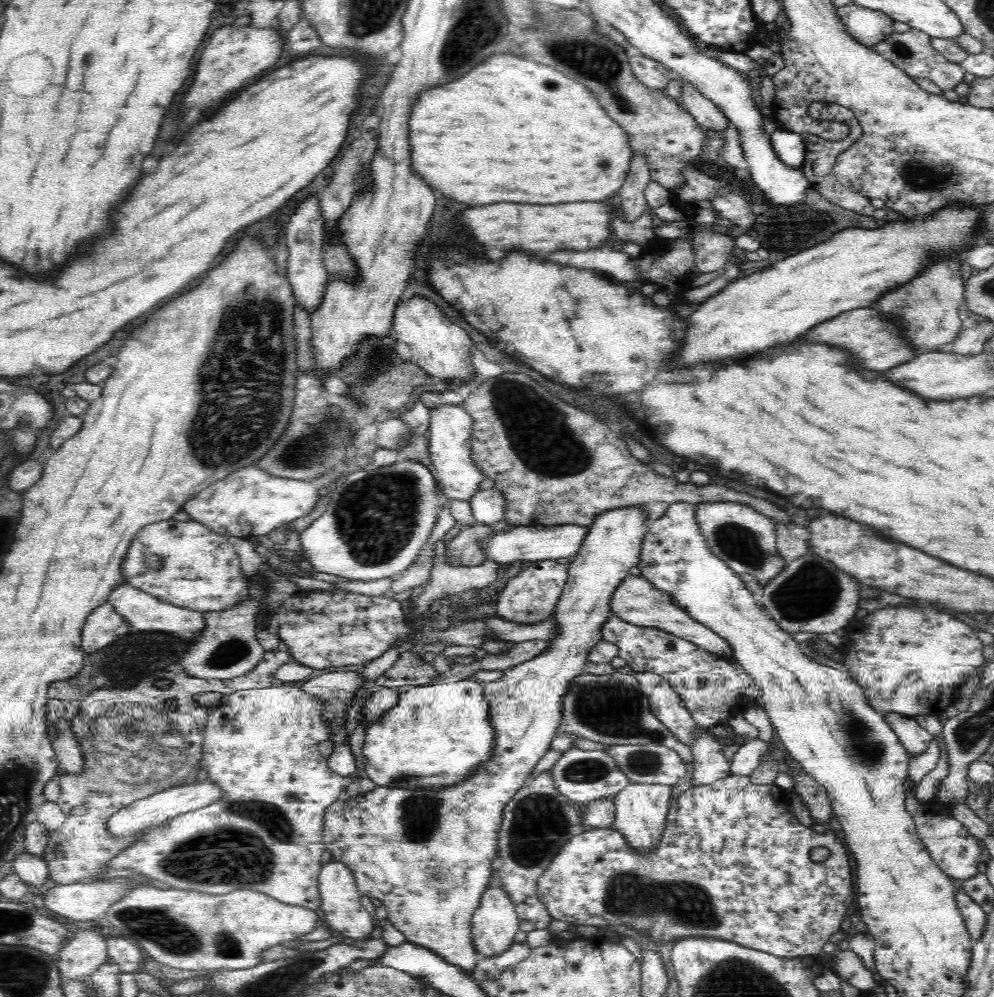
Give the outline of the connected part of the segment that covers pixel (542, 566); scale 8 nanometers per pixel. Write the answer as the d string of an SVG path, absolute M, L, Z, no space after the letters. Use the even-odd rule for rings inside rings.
M556 560L534 561L532 566L522 572L520 571L518 575L506 584L506 588L500 592L496 616L510 623L514 622L524 625L537 624L550 619L555 614L555 606L558 604L563 589L568 582L568 572L568 565L559 564Z

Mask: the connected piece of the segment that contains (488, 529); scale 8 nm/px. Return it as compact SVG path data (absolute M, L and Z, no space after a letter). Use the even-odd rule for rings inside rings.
M489 524L464 527L450 541L446 541L446 556L451 566L480 566L485 562L485 552L478 545L480 540L492 538L498 530Z

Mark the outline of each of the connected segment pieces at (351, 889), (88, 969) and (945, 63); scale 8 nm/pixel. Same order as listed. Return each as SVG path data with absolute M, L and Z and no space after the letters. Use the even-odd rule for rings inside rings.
M335 860L323 864L318 875L318 888L325 922L332 932L340 933L356 941L370 937L376 925L375 920L361 903L361 894L358 892L354 875L345 864Z
M78 930L58 953L56 965L60 978L87 981L109 958L106 937L107 932Z
M914 28L902 33L894 31L872 48L886 60L900 68L900 71L903 71L908 77L912 79L928 78L942 91L954 91L955 87L963 82L967 71L960 63L948 60L946 56L932 48L930 38L929 34Z

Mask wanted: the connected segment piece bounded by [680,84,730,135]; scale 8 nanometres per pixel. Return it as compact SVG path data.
M692 84L685 85L682 90L682 103L685 110L696 119L700 127L718 135L727 125L730 119L721 109L704 97Z

